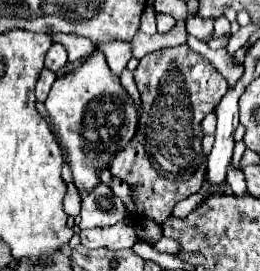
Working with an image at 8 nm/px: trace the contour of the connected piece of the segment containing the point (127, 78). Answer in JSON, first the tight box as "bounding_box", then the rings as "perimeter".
{"bounding_box":[121,68,141,112],"perimeter":[[[127,68],[121,72],[121,86],[129,92],[129,96],[137,102],[137,110],[141,112],[141,102],[139,102],[139,92],[137,92],[137,86],[135,86],[135,80],[133,80],[133,72],[129,72]]]}

